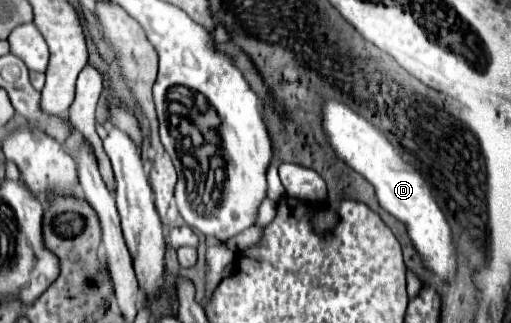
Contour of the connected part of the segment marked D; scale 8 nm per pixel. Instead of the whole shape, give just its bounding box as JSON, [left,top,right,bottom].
[322,101,456,281]

